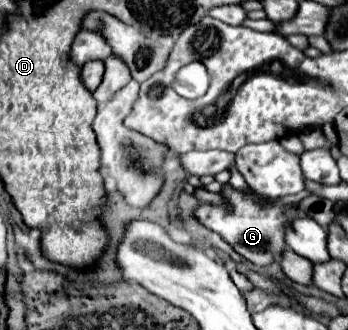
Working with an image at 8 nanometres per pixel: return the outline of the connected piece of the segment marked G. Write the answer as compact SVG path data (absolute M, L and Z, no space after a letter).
M224 184L220 190L220 196L226 200L226 206L214 206L210 202L200 202L194 216L196 220L218 232L242 258L256 266L270 266L276 262L276 258L282 258L282 252L286 250L284 234L292 226L296 218L308 218L304 210L300 210L298 204L272 204L272 198L262 198L256 192L244 194L234 190L230 184Z

